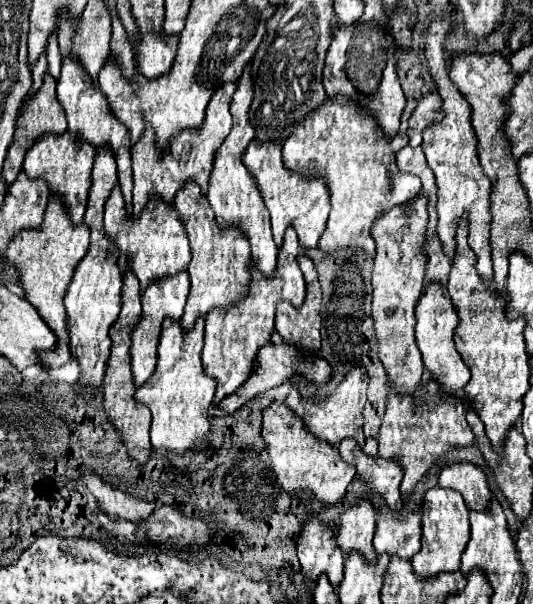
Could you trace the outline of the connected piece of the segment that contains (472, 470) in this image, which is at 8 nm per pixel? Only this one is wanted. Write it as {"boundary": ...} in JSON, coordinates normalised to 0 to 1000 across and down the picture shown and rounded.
{"boundary":[[[844,768],[826,781],[826,805],[848,808],[871,821],[882,844],[916,848],[923,815],[912,801],[912,785],[889,768]]]}

